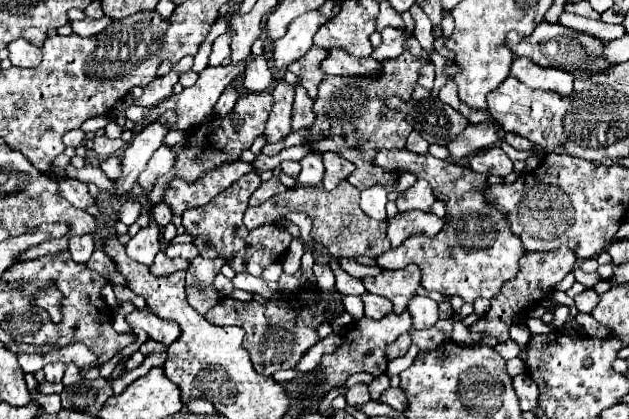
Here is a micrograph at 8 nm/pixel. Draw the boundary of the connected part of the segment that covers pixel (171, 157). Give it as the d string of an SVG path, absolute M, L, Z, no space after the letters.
M161 145L153 157L149 159L145 171L139 175L139 183L145 187L145 189L153 189L155 181L161 177L161 175L167 175L173 165L177 163L177 151L173 145Z

